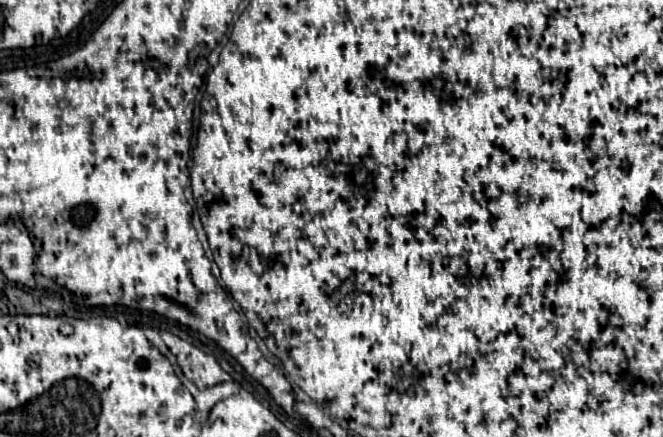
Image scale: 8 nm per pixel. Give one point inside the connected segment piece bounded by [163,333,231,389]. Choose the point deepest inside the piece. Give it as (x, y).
(202, 369)

